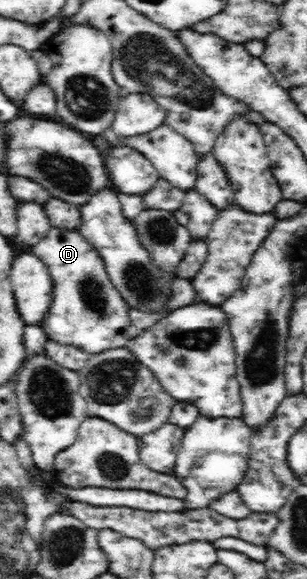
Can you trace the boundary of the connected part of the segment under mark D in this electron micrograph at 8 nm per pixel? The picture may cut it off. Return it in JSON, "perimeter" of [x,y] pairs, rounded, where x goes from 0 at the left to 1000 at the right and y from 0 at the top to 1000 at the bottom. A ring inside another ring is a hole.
{"perimeter":[[[166,390],[143,409],[98,427],[98,434],[111,434],[111,440],[150,456],[169,477],[163,544],[150,544],[143,565],[134,565],[153,587],[182,587],[293,611],[404,599],[417,592],[420,527],[362,487],[322,434],[283,418],[254,396]]]}

